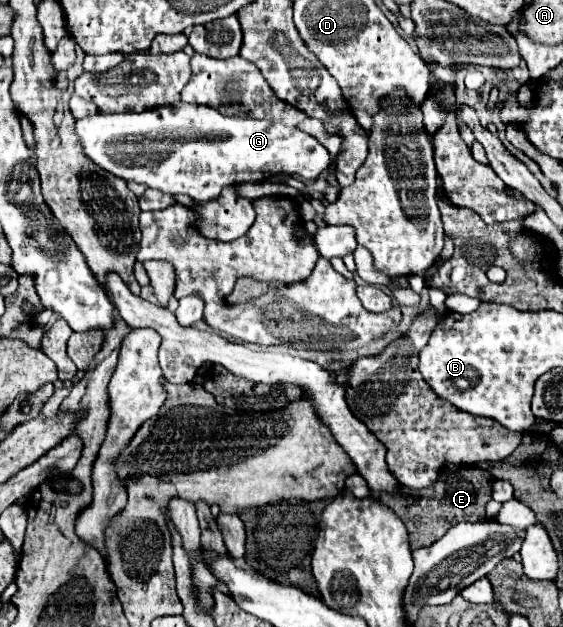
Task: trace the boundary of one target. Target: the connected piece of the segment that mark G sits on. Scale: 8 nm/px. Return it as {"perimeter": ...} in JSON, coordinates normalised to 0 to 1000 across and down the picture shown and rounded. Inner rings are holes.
{"perimeter":[[[309,164],[291,167],[259,180],[224,180],[224,183],[160,183],[149,190],[135,190],[135,215],[142,222],[146,241],[160,257],[171,257],[174,266],[188,270],[192,276],[217,282],[220,289],[238,289],[281,301],[288,308],[316,311],[327,308],[341,314],[348,324],[366,324],[384,317],[394,301],[423,292],[462,292],[494,276],[526,276],[540,285],[561,285],[586,260],[590,250],[583,238],[554,215],[533,209],[529,203],[508,203],[501,196],[483,193],[458,193],[440,187],[401,187],[377,171],[348,167],[348,164]],[[366,206],[387,206],[387,212],[366,212]]]}

